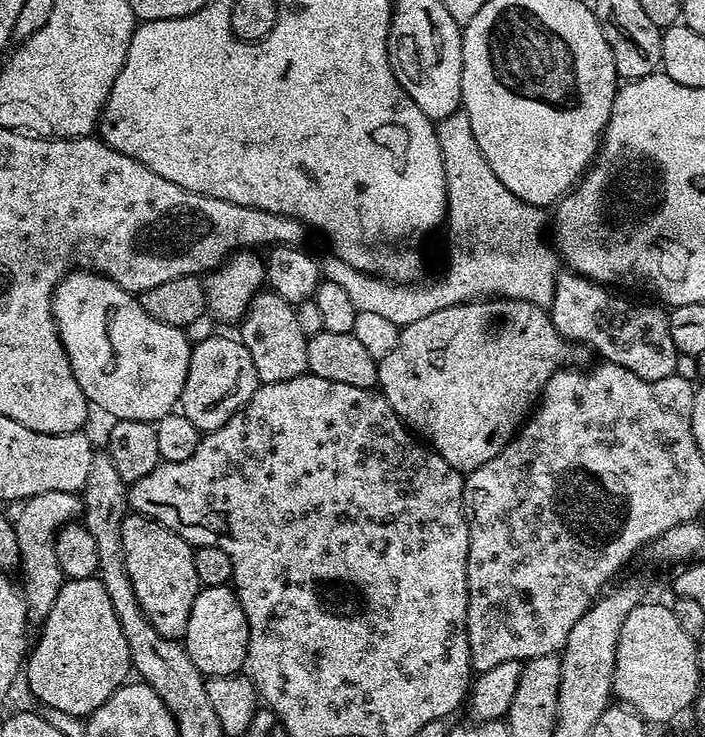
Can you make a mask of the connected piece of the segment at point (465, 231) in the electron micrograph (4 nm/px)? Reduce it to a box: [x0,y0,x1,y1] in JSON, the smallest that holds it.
[321,110,558,328]

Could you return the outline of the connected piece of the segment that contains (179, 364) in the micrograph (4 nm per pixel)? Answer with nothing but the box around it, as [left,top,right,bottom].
[52,270,192,422]

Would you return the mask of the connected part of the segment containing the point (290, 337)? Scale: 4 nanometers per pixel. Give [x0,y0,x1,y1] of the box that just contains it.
[238,290,308,384]

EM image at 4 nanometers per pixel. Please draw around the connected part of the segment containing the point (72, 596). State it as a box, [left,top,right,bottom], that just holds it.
[26,578,133,718]

